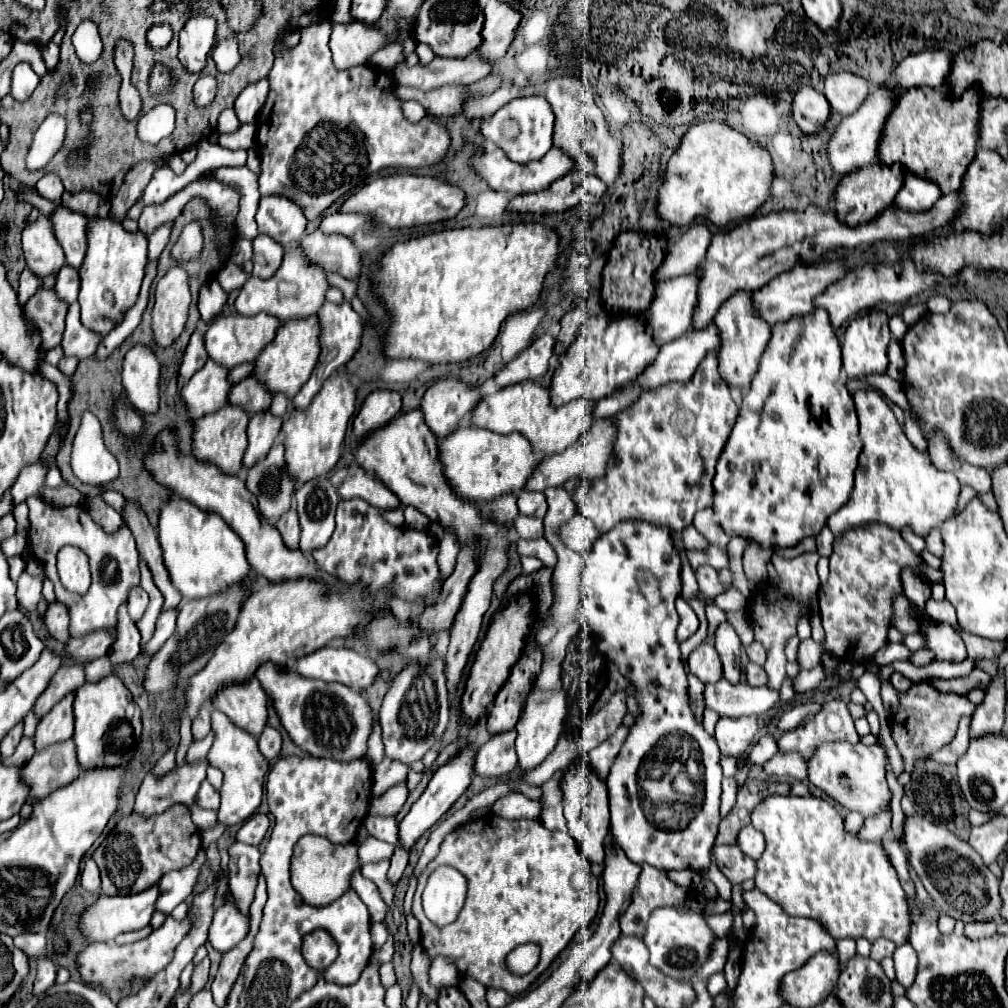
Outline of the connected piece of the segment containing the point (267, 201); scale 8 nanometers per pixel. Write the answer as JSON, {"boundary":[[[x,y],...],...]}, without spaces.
{"boundary":[[[265,196],[259,200],[257,224],[261,234],[267,234],[281,246],[289,248],[303,236],[307,218],[303,216],[303,210],[289,198]]]}

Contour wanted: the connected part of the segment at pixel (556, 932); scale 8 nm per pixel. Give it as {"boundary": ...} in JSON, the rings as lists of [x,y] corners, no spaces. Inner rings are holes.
{"boundary":[[[493,814],[481,816],[477,820],[469,820],[445,836],[445,840],[439,846],[439,854],[421,872],[419,886],[413,898],[413,914],[421,922],[421,944],[427,950],[427,954],[431,958],[435,958],[437,954],[449,956],[457,962],[457,968],[463,976],[475,978],[487,988],[503,988],[509,994],[525,992],[543,970],[549,968],[549,964],[571,942],[571,938],[583,926],[589,926],[593,922],[593,918],[597,916],[597,910],[599,910],[597,878],[591,874],[589,862],[583,858],[583,854],[579,854],[579,848],[575,846],[575,840],[571,836],[561,836],[557,832],[551,832],[539,820],[515,822]],[[441,864],[449,864],[459,872],[463,872],[463,876],[469,880],[469,892],[459,918],[435,930],[435,924],[431,924],[431,920],[423,914],[421,892],[423,892],[423,882],[427,882],[427,876]],[[525,942],[535,942],[541,946],[541,960],[525,976],[509,974],[509,970],[505,968],[505,956],[513,948]]]}

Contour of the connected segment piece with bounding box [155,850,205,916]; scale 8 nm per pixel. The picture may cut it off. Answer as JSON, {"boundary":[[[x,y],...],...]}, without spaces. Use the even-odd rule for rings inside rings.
{"boundary":[[[201,850],[191,866],[187,866],[183,870],[175,870],[171,874],[165,874],[159,880],[159,898],[155,902],[157,912],[163,912],[165,916],[171,914],[171,910],[193,892],[193,886],[197,882],[203,862],[205,862],[205,852]]]}

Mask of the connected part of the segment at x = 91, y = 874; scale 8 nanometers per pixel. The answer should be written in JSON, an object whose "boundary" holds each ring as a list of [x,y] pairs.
{"boundary":[[[89,858],[85,862],[85,870],[81,874],[81,886],[89,892],[101,892],[101,878],[99,878],[99,868],[95,866],[95,862]]]}

